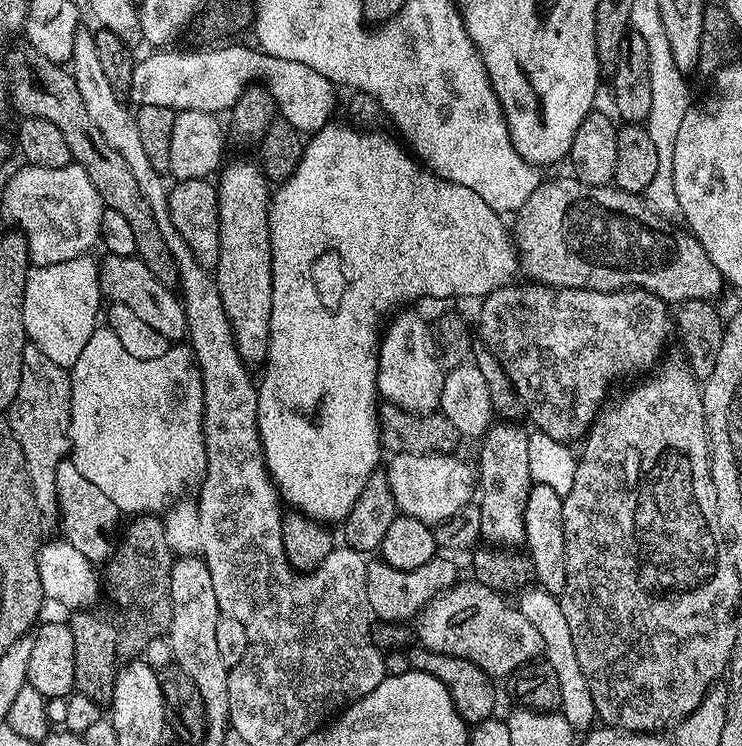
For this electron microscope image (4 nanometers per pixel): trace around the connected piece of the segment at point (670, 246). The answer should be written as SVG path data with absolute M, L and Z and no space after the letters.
M565 174L561 180L541 182L515 213L514 220L514 243L523 271L549 288L589 288L599 292L643 288L672 306L684 300L715 301L726 288L724 275L692 233L683 227L675 228L669 217L659 216L643 195L634 192L623 192L606 184L590 186Z

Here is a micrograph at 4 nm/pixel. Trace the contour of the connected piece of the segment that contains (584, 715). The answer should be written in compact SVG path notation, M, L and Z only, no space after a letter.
M539 586L525 587L519 596L520 612L526 614L526 618L530 618L530 626L534 626L538 634L542 634L543 659L550 666L554 666L554 674L558 674L558 686L562 690L559 711L563 712L566 722L570 722L573 729L580 730L584 727L587 729L597 719L594 698L590 698L590 686L586 686L586 674L582 674L582 666L578 666L578 654L574 654L574 638L570 638L570 626L566 623L566 614L562 614L559 599Z

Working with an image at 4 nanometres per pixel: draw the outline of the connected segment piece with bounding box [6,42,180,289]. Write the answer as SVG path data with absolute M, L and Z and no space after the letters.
M20 42L17 48L9 47L6 61L11 107L17 108L21 117L46 118L46 122L54 122L54 126L58 126L62 138L66 138L66 146L70 146L74 163L90 174L90 182L94 182L94 190L98 190L105 208L118 210L126 218L134 234L135 255L144 263L146 270L158 278L158 282L175 289L180 283L180 268L176 265L174 254L170 254L170 246L166 246L166 238L162 238L154 210L150 210L146 194L142 194L130 166L126 166L126 158L122 158L122 154L118 154L118 150L114 150L114 146L102 138L102 130L94 126L90 113L86 111L86 102L82 102L82 94L78 94L71 71L65 65L50 62L50 58L42 58L42 54L38 54L38 50L26 42Z

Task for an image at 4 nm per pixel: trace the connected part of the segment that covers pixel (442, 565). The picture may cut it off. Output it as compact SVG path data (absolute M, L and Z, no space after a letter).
M437 554L433 560L418 566L418 570L394 570L386 561L372 558L367 561L366 596L373 617L376 620L411 621L419 616L422 609L433 600L437 594L457 583L456 568L443 555Z

